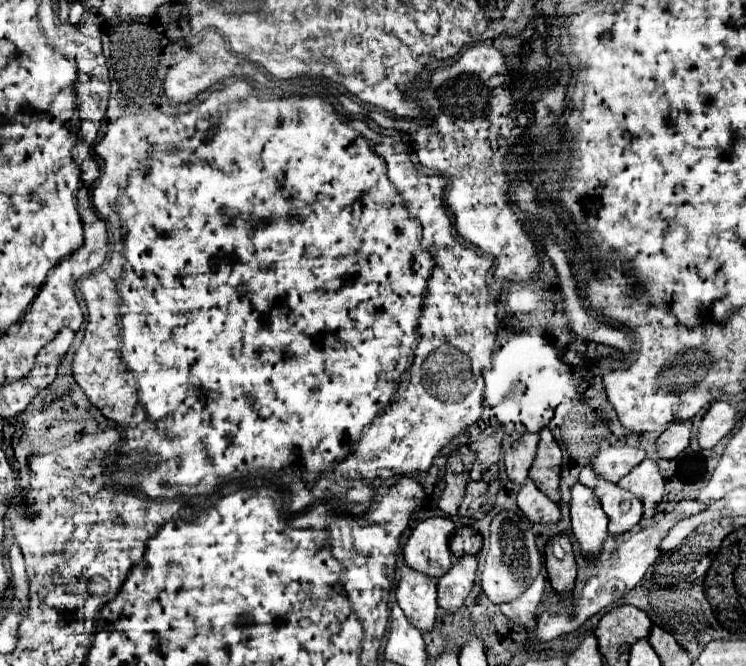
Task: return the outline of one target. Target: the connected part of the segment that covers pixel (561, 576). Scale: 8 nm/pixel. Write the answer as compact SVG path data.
M557 535L549 539L545 549L545 567L553 591L571 597L575 587L575 557L571 551L569 535Z

